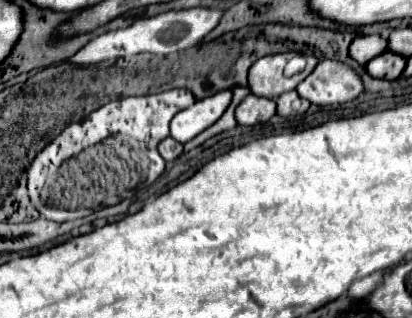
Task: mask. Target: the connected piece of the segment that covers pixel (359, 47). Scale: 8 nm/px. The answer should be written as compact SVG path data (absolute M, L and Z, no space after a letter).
M358 35L358 37L354 37L354 41L350 45L350 57L354 61L358 61L360 65L366 65L370 59L374 59L382 51L386 51L386 45L388 45L386 39L382 39L378 35Z

